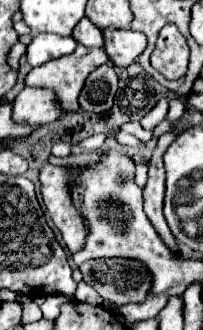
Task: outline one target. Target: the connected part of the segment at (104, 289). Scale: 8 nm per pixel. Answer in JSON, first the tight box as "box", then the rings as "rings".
{"box":[79,257,153,307],"rings":[[[121,257],[91,259],[85,261],[79,269],[83,273],[83,281],[95,287],[95,291],[103,297],[103,301],[111,303],[113,307],[121,307],[127,303],[143,303],[149,297],[149,289],[153,285],[153,275],[149,277],[149,269],[137,259],[121,259]]]}

